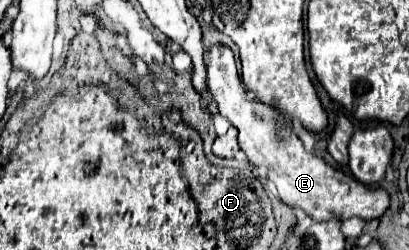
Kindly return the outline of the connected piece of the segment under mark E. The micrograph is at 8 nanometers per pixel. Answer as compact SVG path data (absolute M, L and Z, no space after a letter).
M226 46L210 48L210 66L208 66L208 90L218 100L220 114L226 116L238 130L240 148L246 152L252 164L266 166L268 180L274 182L282 202L288 206L300 206L312 220L322 222L328 218L350 218L360 216L364 220L379 218L390 206L390 194L384 188L370 188L352 176L344 174L340 168L330 166L326 160L318 158L312 152L306 152L300 138L292 132L290 120L274 112L274 108L250 100L248 90L244 88L234 54Z

